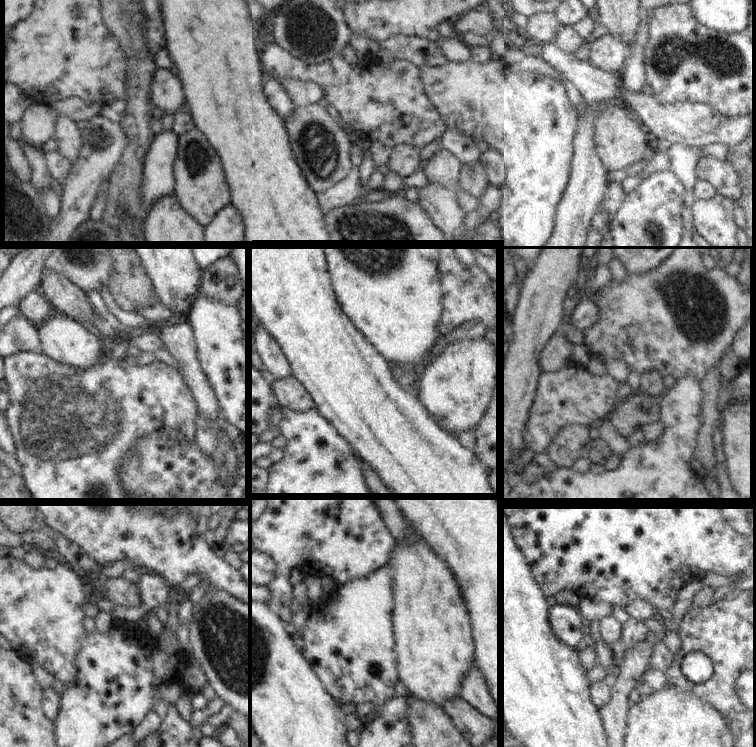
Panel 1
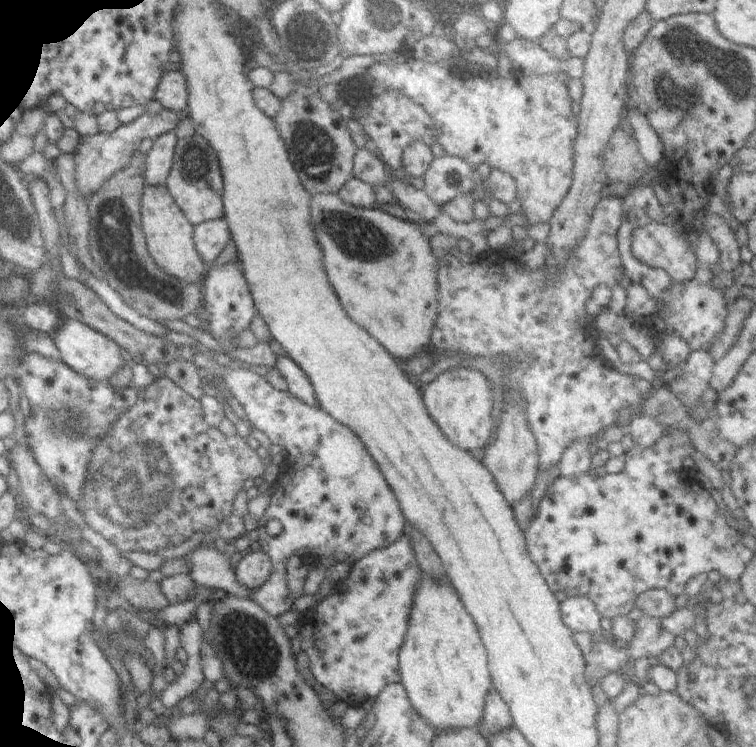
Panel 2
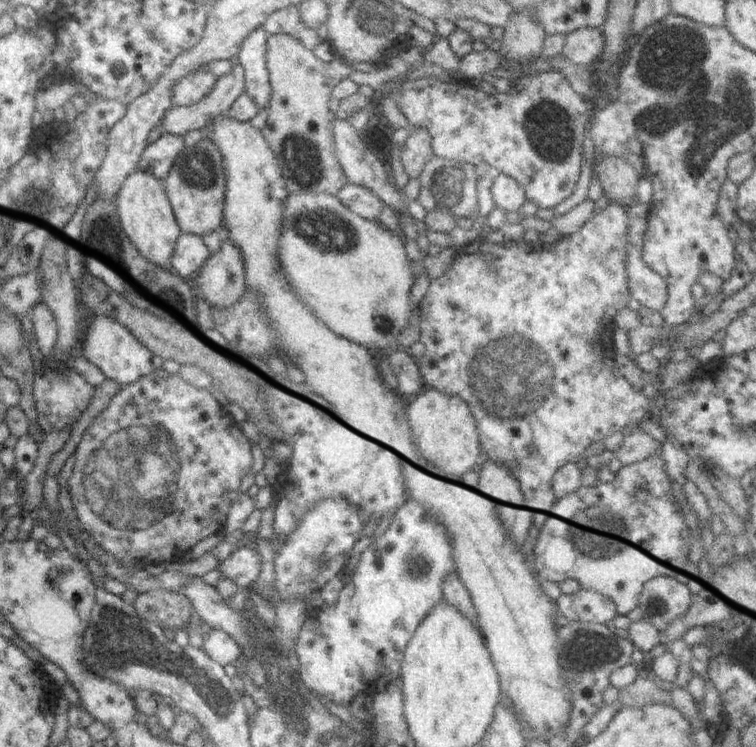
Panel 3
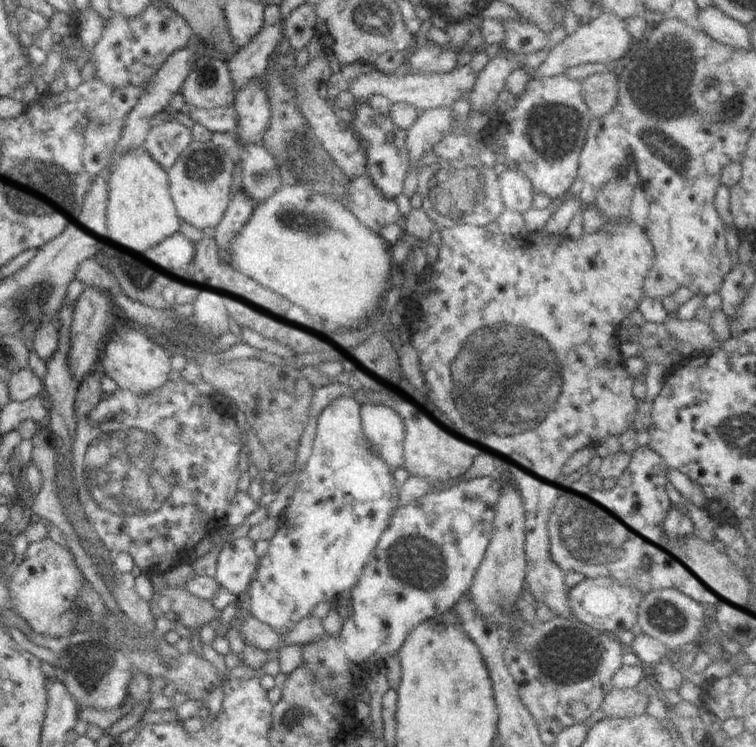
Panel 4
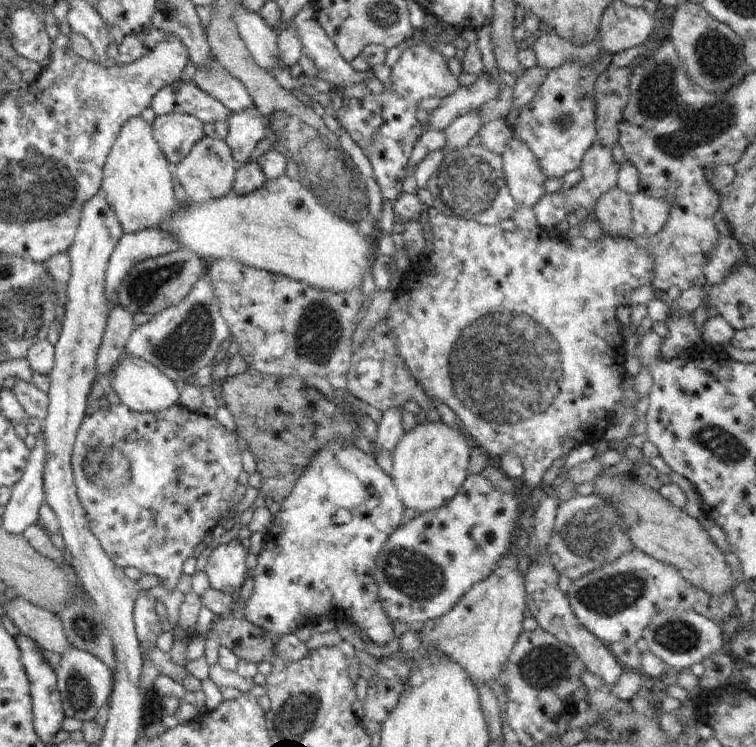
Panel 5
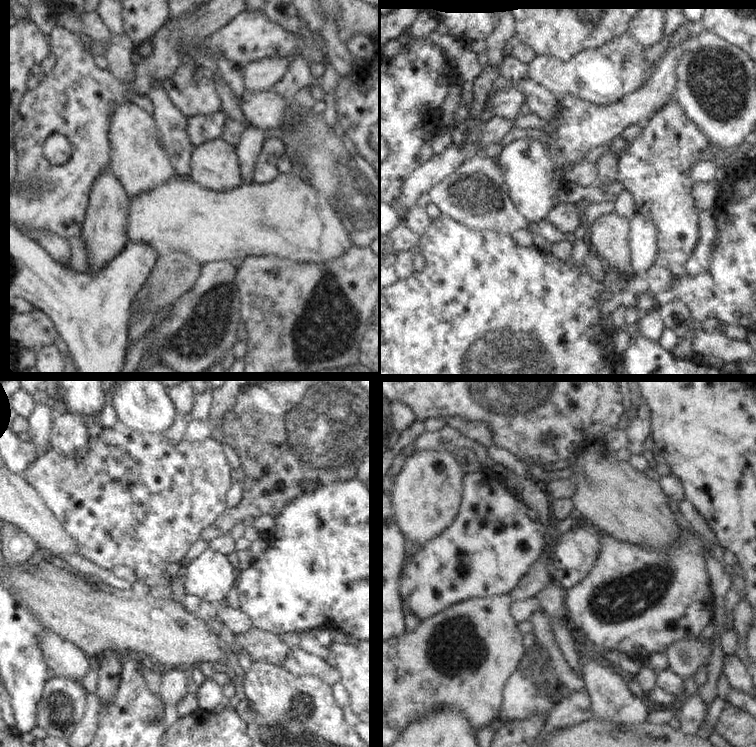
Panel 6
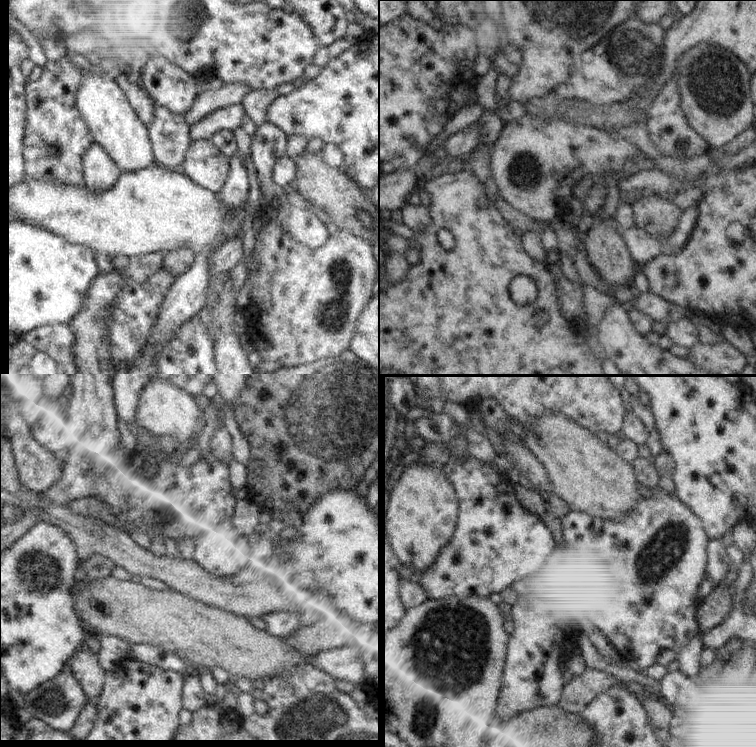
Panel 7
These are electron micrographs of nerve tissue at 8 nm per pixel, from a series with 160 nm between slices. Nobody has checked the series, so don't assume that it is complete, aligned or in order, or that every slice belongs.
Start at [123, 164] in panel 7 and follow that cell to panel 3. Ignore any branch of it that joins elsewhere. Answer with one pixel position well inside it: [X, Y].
[145, 212]

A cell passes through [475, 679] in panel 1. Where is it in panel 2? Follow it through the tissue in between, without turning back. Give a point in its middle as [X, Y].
[497, 718]

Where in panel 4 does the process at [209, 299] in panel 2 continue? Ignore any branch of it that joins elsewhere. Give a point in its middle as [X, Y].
[240, 209]

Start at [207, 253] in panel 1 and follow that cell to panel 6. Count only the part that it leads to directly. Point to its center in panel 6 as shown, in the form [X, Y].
[93, 312]

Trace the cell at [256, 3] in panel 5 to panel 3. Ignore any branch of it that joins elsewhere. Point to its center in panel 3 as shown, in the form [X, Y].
[253, 52]

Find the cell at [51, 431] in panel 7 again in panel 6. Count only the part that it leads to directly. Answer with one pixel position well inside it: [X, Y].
[16, 454]

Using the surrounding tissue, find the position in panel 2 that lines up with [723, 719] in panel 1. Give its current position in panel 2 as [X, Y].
[726, 709]

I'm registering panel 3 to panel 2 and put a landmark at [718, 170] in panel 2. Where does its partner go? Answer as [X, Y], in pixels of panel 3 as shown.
[716, 173]

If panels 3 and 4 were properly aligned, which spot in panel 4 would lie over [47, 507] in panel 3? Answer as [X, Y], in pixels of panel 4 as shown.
[48, 506]

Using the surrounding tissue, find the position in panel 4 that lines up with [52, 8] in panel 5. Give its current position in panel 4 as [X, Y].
[48, 15]

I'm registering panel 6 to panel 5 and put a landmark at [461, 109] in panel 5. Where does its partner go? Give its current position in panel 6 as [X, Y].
[464, 117]

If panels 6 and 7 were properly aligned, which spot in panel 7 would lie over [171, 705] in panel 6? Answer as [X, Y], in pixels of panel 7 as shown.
[184, 693]

